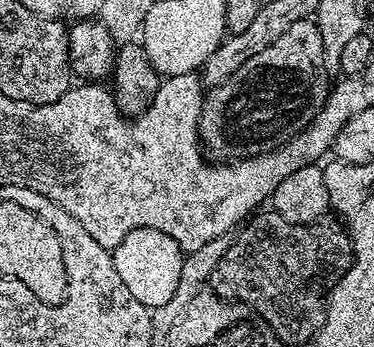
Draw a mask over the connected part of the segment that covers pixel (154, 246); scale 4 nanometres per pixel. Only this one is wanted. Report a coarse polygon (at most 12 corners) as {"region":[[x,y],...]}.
{"region":[[136,229],[112,249],[119,279],[146,309],[175,295],[183,254]]}

